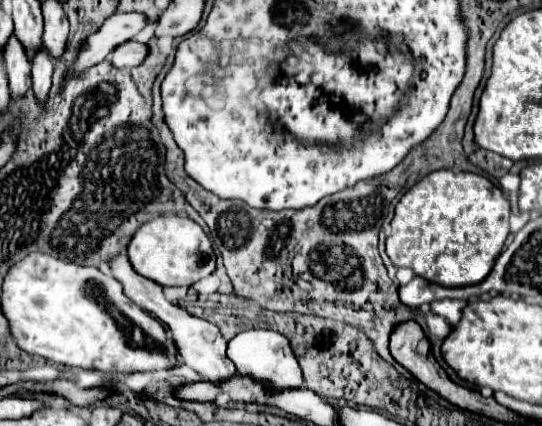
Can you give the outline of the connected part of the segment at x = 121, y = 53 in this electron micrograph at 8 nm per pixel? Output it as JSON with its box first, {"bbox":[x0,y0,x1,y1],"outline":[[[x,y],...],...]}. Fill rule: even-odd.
{"bbox":[112,42,148,68],"outline":[[[126,42],[120,44],[114,52],[112,52],[112,66],[116,68],[134,68],[140,66],[148,56],[148,44],[140,44],[140,42]]]}

